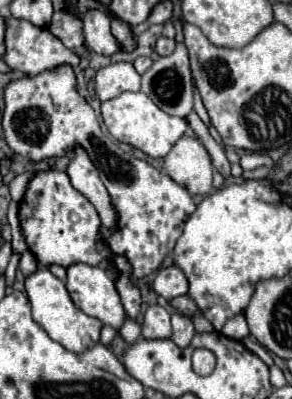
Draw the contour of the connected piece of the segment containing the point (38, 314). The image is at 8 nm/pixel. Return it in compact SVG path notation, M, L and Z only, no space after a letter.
M37 269L33 275L29 275L25 279L25 293L27 293L27 299L31 303L35 323L41 325L47 331L47 335L53 341L61 343L65 349L69 349L73 353L81 353L99 341L101 321L79 311L73 305L69 293L65 289L65 283L61 279L57 279L49 269Z

